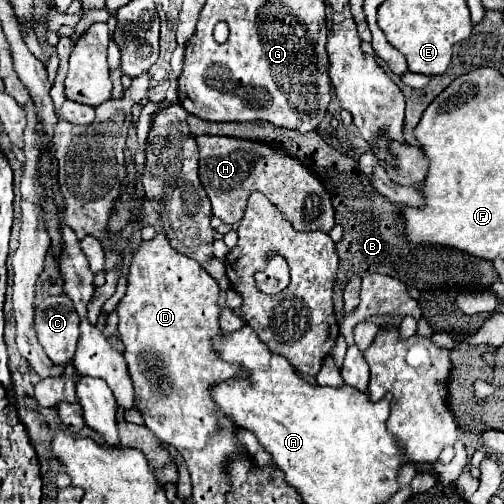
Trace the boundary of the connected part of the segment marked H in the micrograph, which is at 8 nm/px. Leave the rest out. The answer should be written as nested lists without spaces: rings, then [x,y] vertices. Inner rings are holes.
[[[198,136],[196,144],[200,150],[200,182],[212,202],[214,216],[224,220],[226,224],[234,226],[242,220],[248,196],[258,190],[282,214],[286,214],[296,230],[330,232],[334,228],[334,208],[330,194],[326,192],[324,184],[292,156],[280,154],[276,152],[276,148],[268,148],[258,142],[234,140],[228,136]]]

